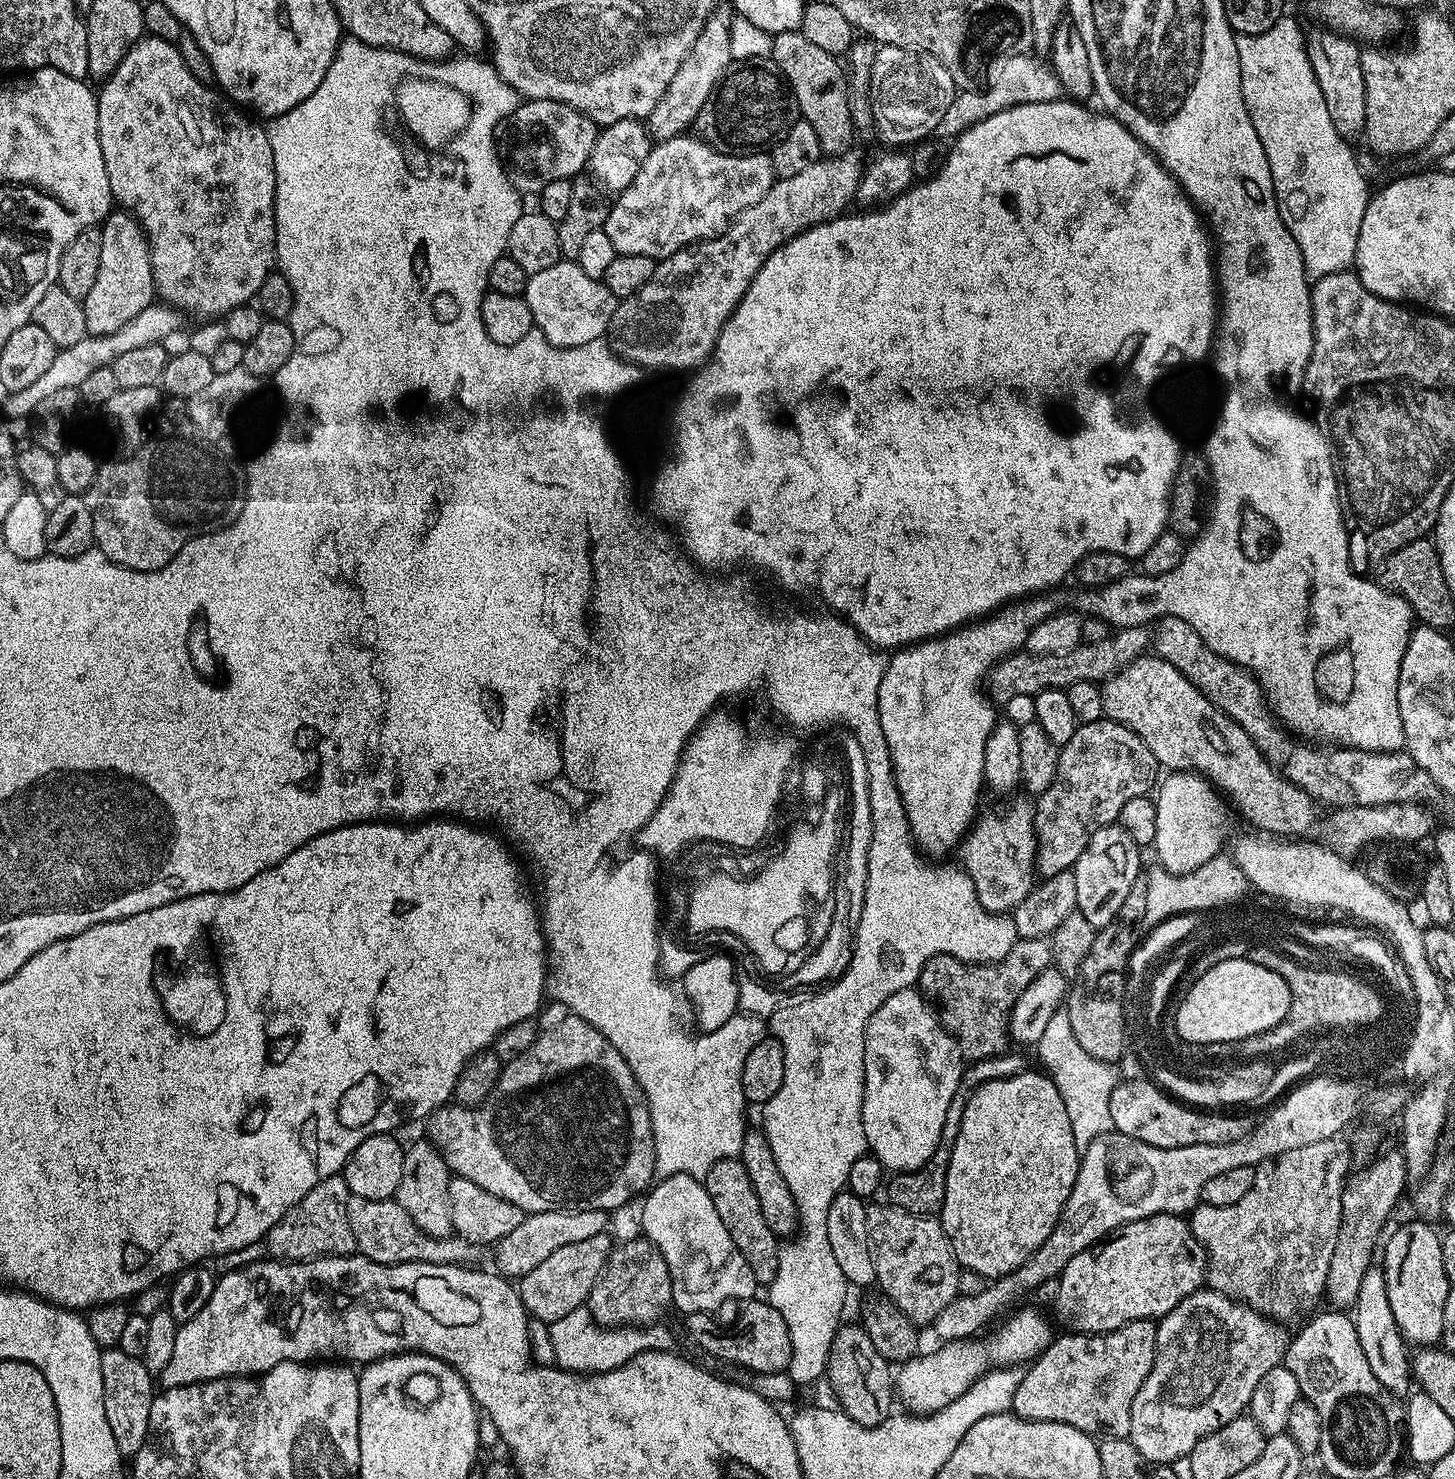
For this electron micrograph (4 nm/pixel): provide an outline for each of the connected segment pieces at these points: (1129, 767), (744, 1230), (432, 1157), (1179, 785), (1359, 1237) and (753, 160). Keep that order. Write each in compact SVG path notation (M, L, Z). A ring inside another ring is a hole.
M1108 719L1080 724L1074 738L1060 748L1054 782L1034 800L1037 873L1045 878L1072 869L1094 833L1119 821L1122 806L1130 798L1153 791L1156 772L1154 754L1126 726Z
M739 1158L714 1162L702 1183L710 1194L710 1202L714 1202L714 1210L718 1210L718 1218L722 1218L726 1230L730 1230L734 1246L738 1246L742 1258L746 1258L746 1266L754 1270L757 1285L772 1284L778 1274L781 1245L770 1226L766 1226L766 1218L762 1218L762 1206L758 1206L758 1194L754 1194L754 1186L750 1186L750 1174L746 1174L744 1163Z
M427 1138L416 1140L404 1149L402 1162L402 1182L398 1182L398 1190L394 1197L396 1203L402 1206L414 1218L418 1230L430 1234L439 1240L448 1240L453 1235L450 1222L450 1182L453 1173L449 1172L442 1154Z
M1178 771L1165 776L1168 777L1165 780L1163 777L1159 781L1158 791L1154 796L1158 810L1158 830L1154 830L1154 842L1151 847L1160 859L1157 860L1159 867L1174 875L1182 876L1196 870L1205 860L1217 855L1218 844L1224 836L1224 823L1228 820L1229 809L1221 793L1203 776Z
M1396 1148L1379 1152L1368 1162L1366 1168L1358 1174L1353 1173L1342 1194L1342 1217L1339 1222L1338 1239L1334 1242L1333 1257L1327 1270L1325 1299L1336 1310L1348 1310L1355 1307L1358 1289L1365 1272L1372 1266L1372 1252L1384 1224L1387 1222L1400 1194L1406 1184L1408 1171L1403 1151Z
M685 134L682 136L675 136L669 140L662 140L653 143L647 149L647 155L644 156L640 169L635 174L633 181L630 182L623 192L615 197L614 203L608 209L608 217L604 223L604 233L606 238L610 238L610 242L614 246L614 250L621 256L626 254L642 254L649 256L652 260L657 262L664 260L668 256L673 256L678 250L687 248L688 245L697 243L702 240L715 240L728 229L729 224L732 223L736 217L742 215L750 206L754 206L754 202L758 202L765 194L772 189L774 183L774 175L772 171L772 157L768 154L733 154L723 151L719 148L712 147L707 140L697 138L695 135Z

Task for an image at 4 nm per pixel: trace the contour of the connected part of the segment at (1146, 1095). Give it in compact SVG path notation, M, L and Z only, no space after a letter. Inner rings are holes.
M1121 1079L1110 1094L1110 1118L1113 1129L1150 1146L1210 1146L1211 1142L1204 1140L1204 1136L1196 1136L1196 1128L1204 1132L1204 1120L1209 1120L1212 1115L1211 1111L1189 1106L1173 1098L1147 1079Z

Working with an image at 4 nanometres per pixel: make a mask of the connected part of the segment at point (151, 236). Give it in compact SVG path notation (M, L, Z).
M147 34L141 36L136 41L136 45L124 55L122 62L118 62L112 75L107 77L103 84L104 89L99 89L96 97L102 162L106 162L106 178L110 178L113 201L123 211L132 213L132 217L139 222L140 229L148 237L156 296L165 305L171 305L188 316L189 314L204 316L202 318L224 318L236 307L255 301L259 288L267 276L274 271L276 263L276 175L274 174L274 154L270 150L270 138L265 125L225 99L215 87L198 82L190 66L186 66L175 43L157 36Z

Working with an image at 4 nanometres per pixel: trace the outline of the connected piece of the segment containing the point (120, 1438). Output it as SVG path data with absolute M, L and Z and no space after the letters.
M119 1346L103 1349L100 1353L100 1365L106 1422L110 1422L110 1430L114 1430L114 1442L118 1442L121 1456L134 1458L148 1437L150 1406L154 1395L153 1373L149 1372L141 1357L126 1354Z

